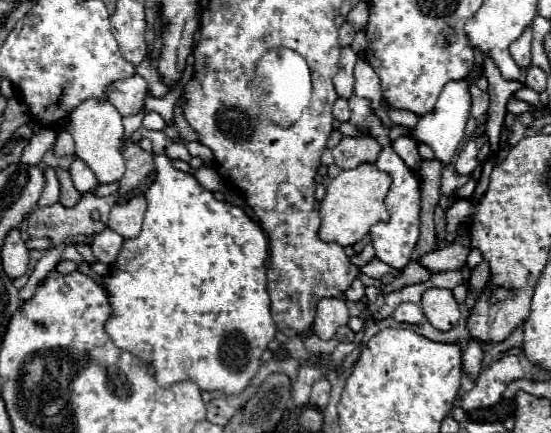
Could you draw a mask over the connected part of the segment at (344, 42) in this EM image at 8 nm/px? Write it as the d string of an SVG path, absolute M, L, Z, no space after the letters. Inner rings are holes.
M345 21L345 23L341 25L341 29L339 29L339 45L341 45L341 47L349 47L351 41L353 41L353 37L355 37L355 29L353 29L351 23Z

